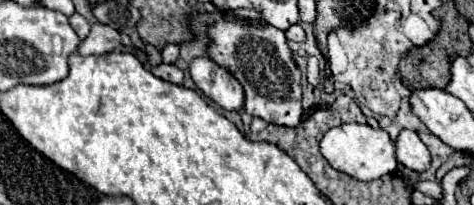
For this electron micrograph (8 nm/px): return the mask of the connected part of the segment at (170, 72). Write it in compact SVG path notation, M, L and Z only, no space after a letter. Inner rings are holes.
M161 63L161 65L153 67L151 73L157 75L159 79L163 79L163 81L169 81L169 83L175 83L175 85L181 85L183 83L183 71L177 65Z

